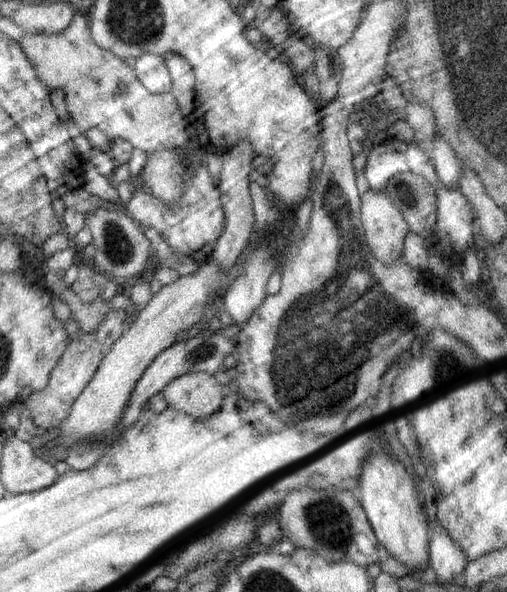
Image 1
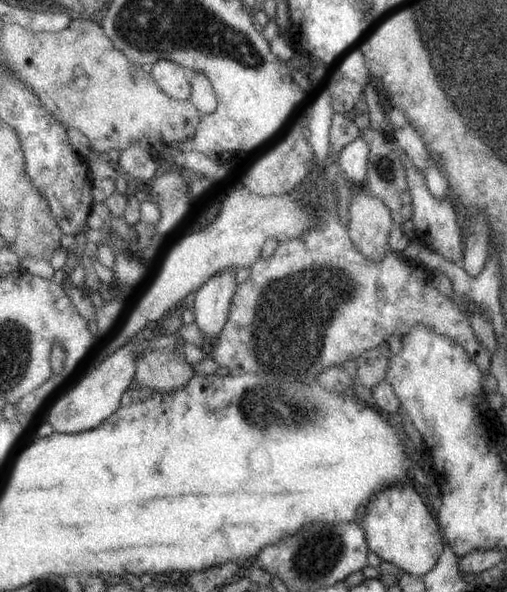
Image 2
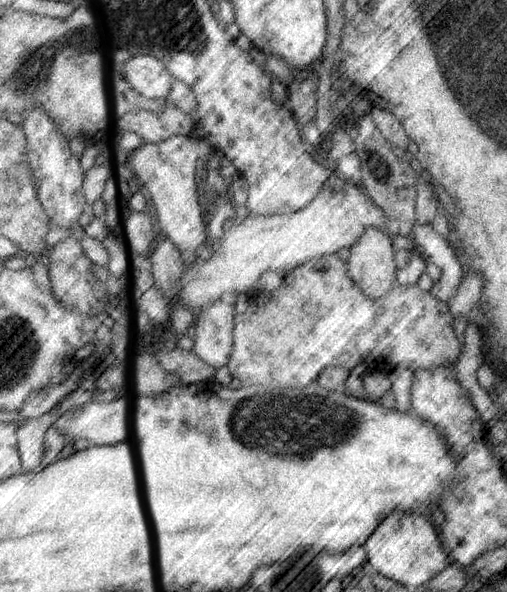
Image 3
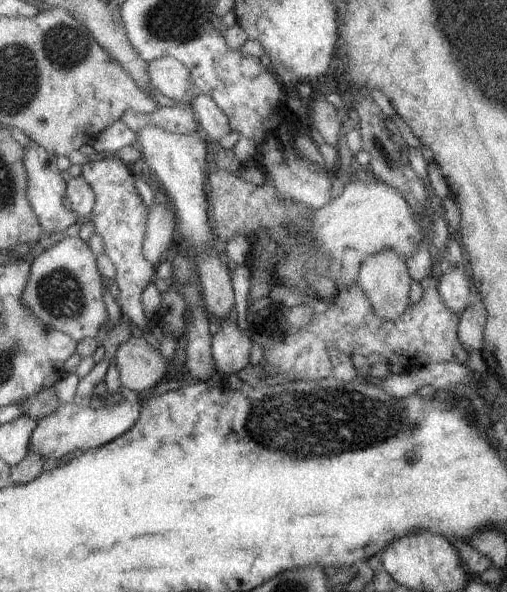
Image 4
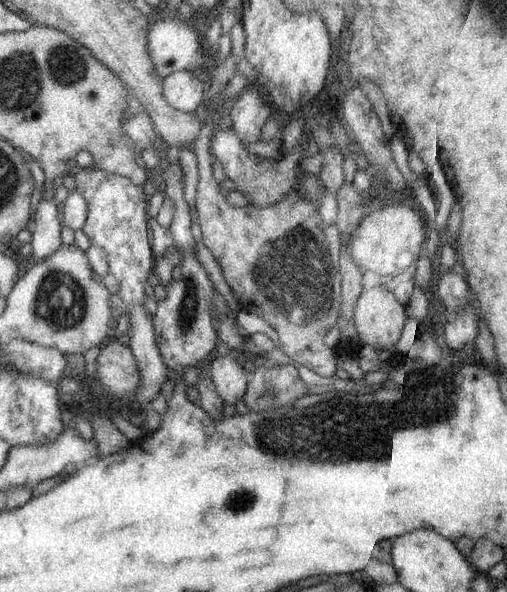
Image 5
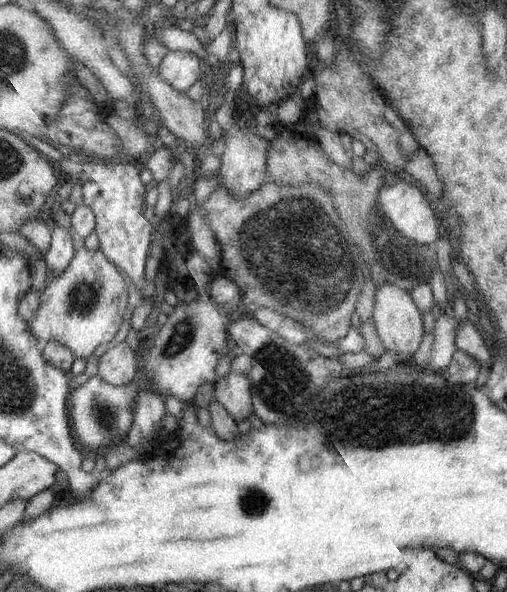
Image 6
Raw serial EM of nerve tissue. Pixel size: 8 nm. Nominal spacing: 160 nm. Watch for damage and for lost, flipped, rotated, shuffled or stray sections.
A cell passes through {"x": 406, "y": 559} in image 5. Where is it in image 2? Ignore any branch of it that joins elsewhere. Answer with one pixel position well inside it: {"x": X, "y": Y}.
{"x": 400, "y": 528}

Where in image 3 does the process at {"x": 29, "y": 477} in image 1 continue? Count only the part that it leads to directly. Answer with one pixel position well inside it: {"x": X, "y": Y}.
{"x": 30, "y": 442}

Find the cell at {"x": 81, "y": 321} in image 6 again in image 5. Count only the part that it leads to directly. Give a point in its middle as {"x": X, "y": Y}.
{"x": 60, "y": 302}

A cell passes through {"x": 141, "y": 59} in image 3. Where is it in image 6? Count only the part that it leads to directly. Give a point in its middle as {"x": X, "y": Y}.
{"x": 182, "y": 70}

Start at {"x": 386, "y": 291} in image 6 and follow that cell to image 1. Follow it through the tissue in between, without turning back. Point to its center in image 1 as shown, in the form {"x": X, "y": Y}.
{"x": 385, "y": 230}

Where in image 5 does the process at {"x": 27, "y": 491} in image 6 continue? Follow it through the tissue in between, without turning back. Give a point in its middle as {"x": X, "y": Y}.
{"x": 26, "y": 465}

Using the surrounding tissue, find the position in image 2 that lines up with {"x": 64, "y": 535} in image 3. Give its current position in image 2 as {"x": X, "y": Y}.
{"x": 34, "y": 518}

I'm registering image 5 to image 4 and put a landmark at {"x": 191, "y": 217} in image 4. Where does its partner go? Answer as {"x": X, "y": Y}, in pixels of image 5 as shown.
{"x": 182, "y": 230}

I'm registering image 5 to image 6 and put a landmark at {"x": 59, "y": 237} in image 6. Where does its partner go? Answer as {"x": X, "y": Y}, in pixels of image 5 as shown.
{"x": 38, "y": 243}

